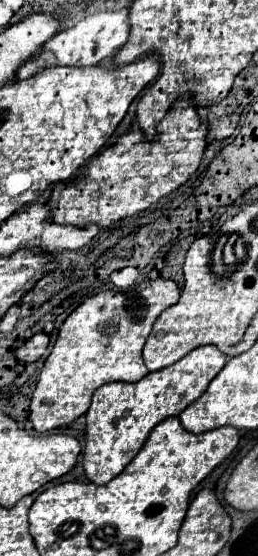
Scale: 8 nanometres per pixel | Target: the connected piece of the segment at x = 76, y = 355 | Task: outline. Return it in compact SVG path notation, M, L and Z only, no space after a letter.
M158 277L136 283L128 289L108 289L88 297L62 323L56 345L48 355L36 383L30 421L36 431L44 433L64 427L84 415L90 407L92 393L110 381L138 381L148 375L142 361L142 347L158 315L174 305L180 289L174 281Z

